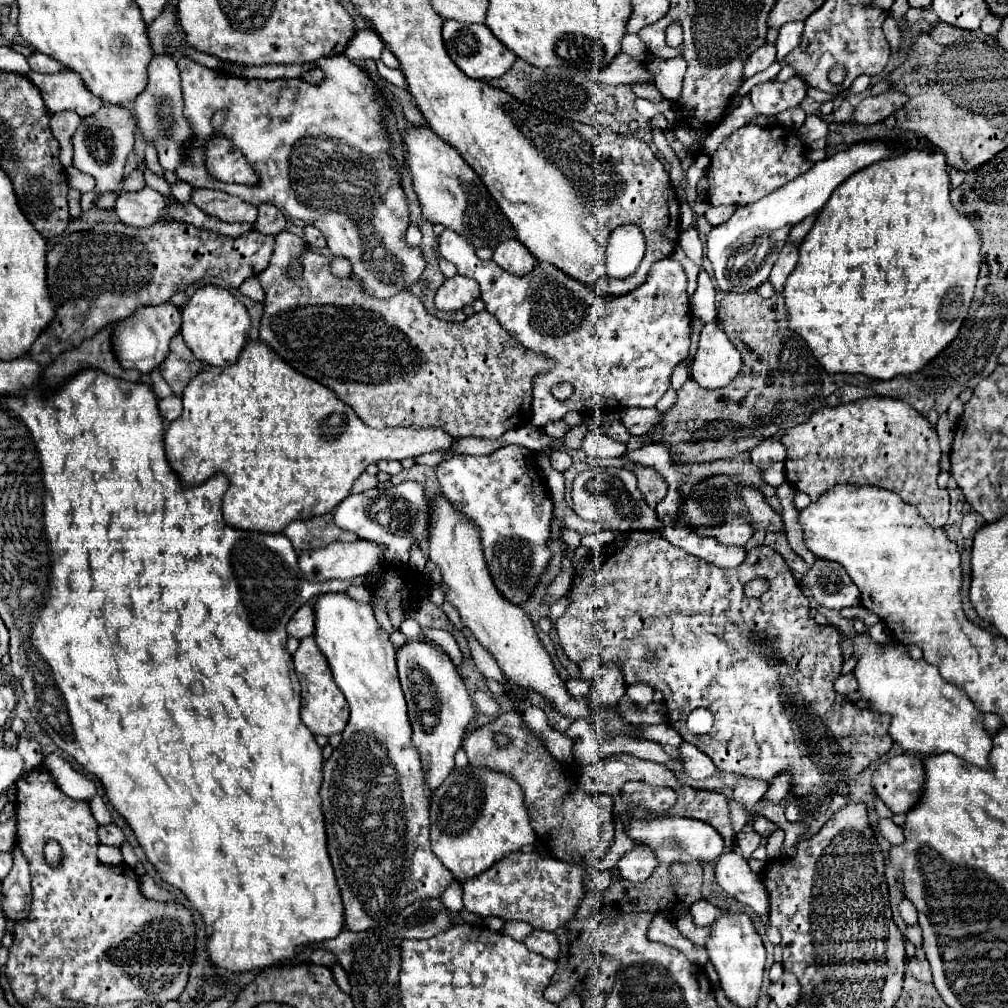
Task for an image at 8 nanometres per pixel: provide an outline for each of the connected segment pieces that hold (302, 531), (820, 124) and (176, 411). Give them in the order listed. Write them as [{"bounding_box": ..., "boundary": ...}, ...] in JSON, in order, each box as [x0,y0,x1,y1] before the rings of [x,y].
[{"bounding_box":[284,513,358,551],"boundary":[[[332,513],[314,517],[310,521],[292,521],[284,529],[284,535],[292,541],[296,551],[326,547],[334,541],[346,541],[346,543],[358,541],[356,533],[350,533],[350,531],[336,527]]]},{"bounding_box":[800,115,828,143],"boundary":[[[810,115],[806,117],[804,125],[800,127],[800,139],[804,143],[812,143],[820,137],[828,137],[828,123],[822,121],[818,115]]]},{"bounding_box":[158,395,182,421],"boundary":[[[176,395],[166,397],[166,399],[160,399],[160,401],[158,401],[158,409],[160,409],[160,413],[162,413],[162,417],[164,417],[166,421],[174,421],[174,419],[178,419],[180,413],[182,413],[182,399],[176,397]]]}]

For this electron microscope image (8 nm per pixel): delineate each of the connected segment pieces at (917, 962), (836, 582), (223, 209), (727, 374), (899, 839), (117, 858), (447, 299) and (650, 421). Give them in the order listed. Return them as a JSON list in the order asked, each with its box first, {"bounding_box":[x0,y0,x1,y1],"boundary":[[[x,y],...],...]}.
[{"bounding_box":[908,949,932,983],"boundary":[[[922,949],[916,951],[916,959],[912,959],[908,963],[908,969],[912,971],[912,975],[918,979],[918,981],[924,981],[924,983],[932,983],[932,973],[930,973],[930,965],[926,961],[926,955]]]},{"bounding_box":[802,559,860,611],"boundary":[[[818,559],[802,583],[812,591],[812,597],[822,607],[840,611],[844,607],[860,605],[860,591],[840,563]]]},{"bounding_box":[192,189,256,221],"boundary":[[[194,189],[192,203],[204,213],[218,217],[220,221],[256,221],[256,205],[242,201],[240,197],[230,197],[224,191],[212,189]]]},{"bounding_box":[692,323,742,389],"boundary":[[[712,323],[700,333],[700,345],[692,363],[692,379],[704,389],[720,389],[728,385],[740,371],[742,359],[724,331]]]},{"bounding_box":[880,819,904,845],"boundary":[[[882,819],[880,821],[880,831],[892,845],[902,845],[904,843],[904,833],[892,819]]]},{"bounding_box":[98,845,122,865],"boundary":[[[100,845],[100,847],[98,847],[98,859],[100,859],[102,863],[106,863],[106,865],[118,865],[118,863],[122,863],[122,853],[120,853],[120,849],[116,849],[116,847]]]},{"bounding_box":[436,275,480,311],"boundary":[[[454,275],[442,283],[436,293],[436,307],[440,311],[458,311],[466,305],[472,305],[480,297],[478,283],[470,277]]]},{"bounding_box":[622,409,660,435],"boundary":[[[624,409],[622,423],[630,431],[630,435],[646,435],[650,429],[658,425],[660,411],[658,409]]]}]

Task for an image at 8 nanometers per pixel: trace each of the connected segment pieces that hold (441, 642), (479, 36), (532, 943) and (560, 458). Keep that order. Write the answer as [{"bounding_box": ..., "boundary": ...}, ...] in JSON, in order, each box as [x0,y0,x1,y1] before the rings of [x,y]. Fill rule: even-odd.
[{"bounding_box":[421,628,464,669],"boundary":[[[424,628],[421,630],[421,635],[431,642],[434,640],[434,642],[442,648],[443,651],[448,653],[456,667],[458,669],[462,668],[464,664],[462,653],[455,639],[449,632],[435,628]]]},{"bounding_box":[442,21,516,81],"boundary":[[[444,21],[442,39],[444,39],[444,47],[446,47],[450,59],[470,79],[488,81],[488,79],[502,77],[516,59],[516,55],[506,45],[502,45],[486,25],[460,25],[458,21]]]},{"bounding_box":[524,931,560,959],"boundary":[[[534,931],[532,935],[528,935],[524,945],[528,945],[528,949],[532,949],[532,951],[536,951],[548,959],[556,959],[560,955],[560,945],[558,945],[558,939],[554,933]]]},{"bounding_box":[550,451,572,471],"boundary":[[[554,451],[550,455],[550,461],[552,461],[552,467],[558,471],[566,471],[572,465],[572,457],[566,451]]]}]

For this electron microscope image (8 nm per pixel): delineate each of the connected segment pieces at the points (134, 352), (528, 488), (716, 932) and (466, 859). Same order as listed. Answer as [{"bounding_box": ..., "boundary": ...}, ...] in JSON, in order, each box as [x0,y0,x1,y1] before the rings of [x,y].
[{"bounding_box":[112,301,180,373],"boundary":[[[170,301],[162,305],[144,305],[136,309],[136,313],[132,313],[130,317],[116,321],[116,327],[112,331],[112,353],[124,369],[138,369],[140,373],[150,373],[168,355],[170,341],[174,335],[178,335],[180,323],[180,309]]]},{"bounding_box":[436,445,552,605],"boundary":[[[504,445],[490,455],[474,457],[474,455],[454,455],[436,465],[436,477],[440,483],[440,493],[452,503],[452,507],[464,515],[468,521],[474,521],[480,533],[484,559],[490,571],[490,577],[500,591],[500,595],[514,603],[524,605],[532,593],[542,573],[546,571],[552,551],[550,551],[550,521],[552,521],[552,499],[546,489],[544,479],[538,469],[532,465],[534,453],[520,445]]]},{"bounding_box":[706,907,766,1007],"boundary":[[[722,907],[722,915],[710,925],[710,929],[712,931],[710,931],[706,949],[708,949],[710,963],[714,965],[720,977],[720,985],[726,997],[738,1007],[754,1007],[762,987],[766,949],[762,945],[760,935],[756,933],[752,919],[746,913],[734,913]]]},{"bounding_box":[430,765,536,881],"boundary":[[[466,765],[464,769],[454,767],[444,783],[436,789],[430,801],[430,843],[436,857],[454,873],[458,881],[476,877],[478,873],[492,867],[506,853],[518,851],[524,845],[536,843],[536,833],[530,827],[530,817],[524,805],[524,793],[516,779],[506,773],[492,771],[488,767]]]}]

